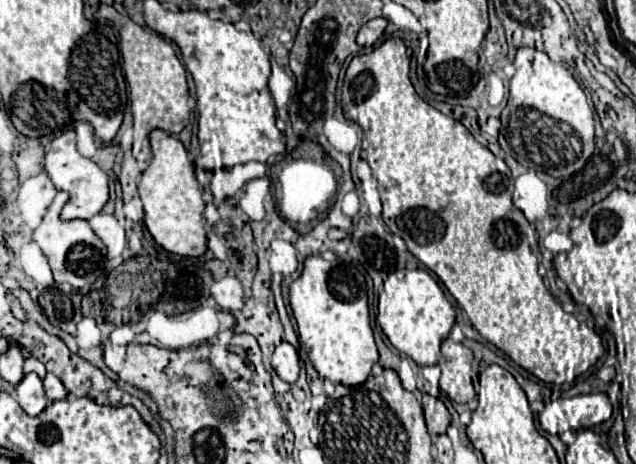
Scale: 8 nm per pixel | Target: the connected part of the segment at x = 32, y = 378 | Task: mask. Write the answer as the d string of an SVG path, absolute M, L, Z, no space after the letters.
M28 373L16 387L16 399L28 415L32 417L40 415L48 405L44 387L42 387L42 379L36 373Z

